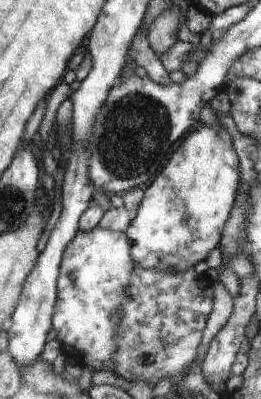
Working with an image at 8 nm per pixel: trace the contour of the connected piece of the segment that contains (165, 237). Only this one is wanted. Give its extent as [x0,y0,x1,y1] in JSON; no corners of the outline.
[129,124,240,271]

